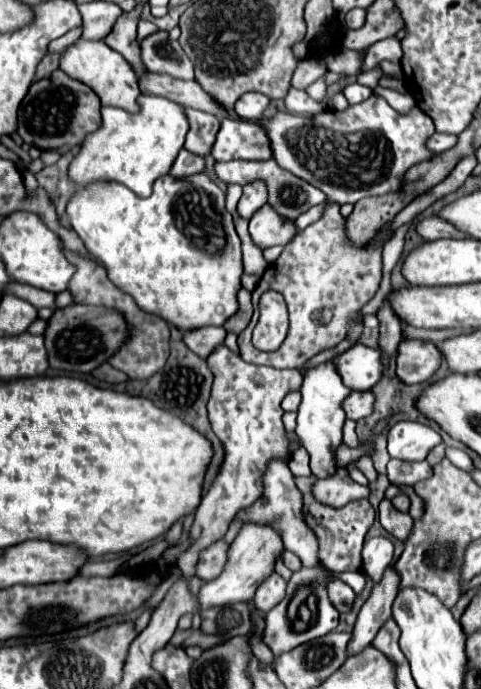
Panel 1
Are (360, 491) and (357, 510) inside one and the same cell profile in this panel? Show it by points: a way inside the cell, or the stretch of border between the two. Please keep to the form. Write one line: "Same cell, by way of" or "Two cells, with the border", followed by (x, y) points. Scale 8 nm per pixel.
Two cells, with the border (319, 502), (324, 503), (324, 505), (327, 506), (343, 507), (349, 504), (349, 502), (353, 502), (353, 500), (362, 500), (363, 498), (367, 499)

